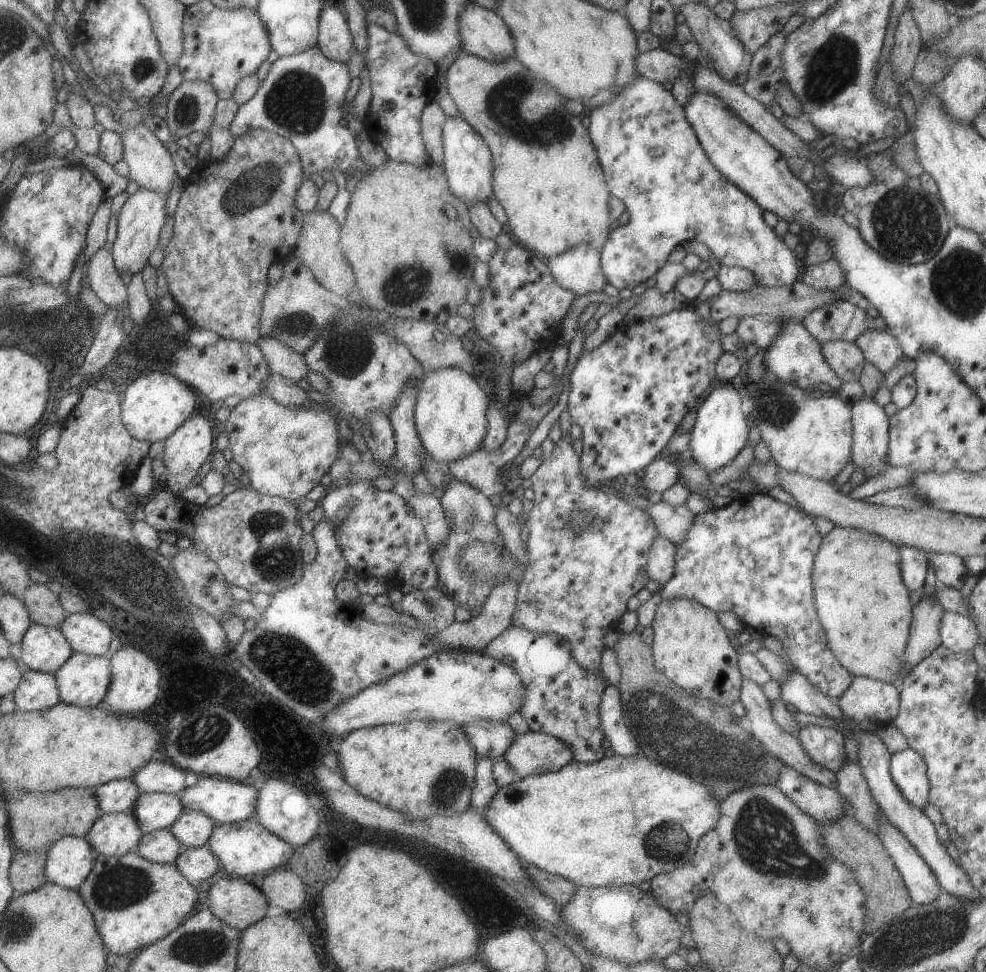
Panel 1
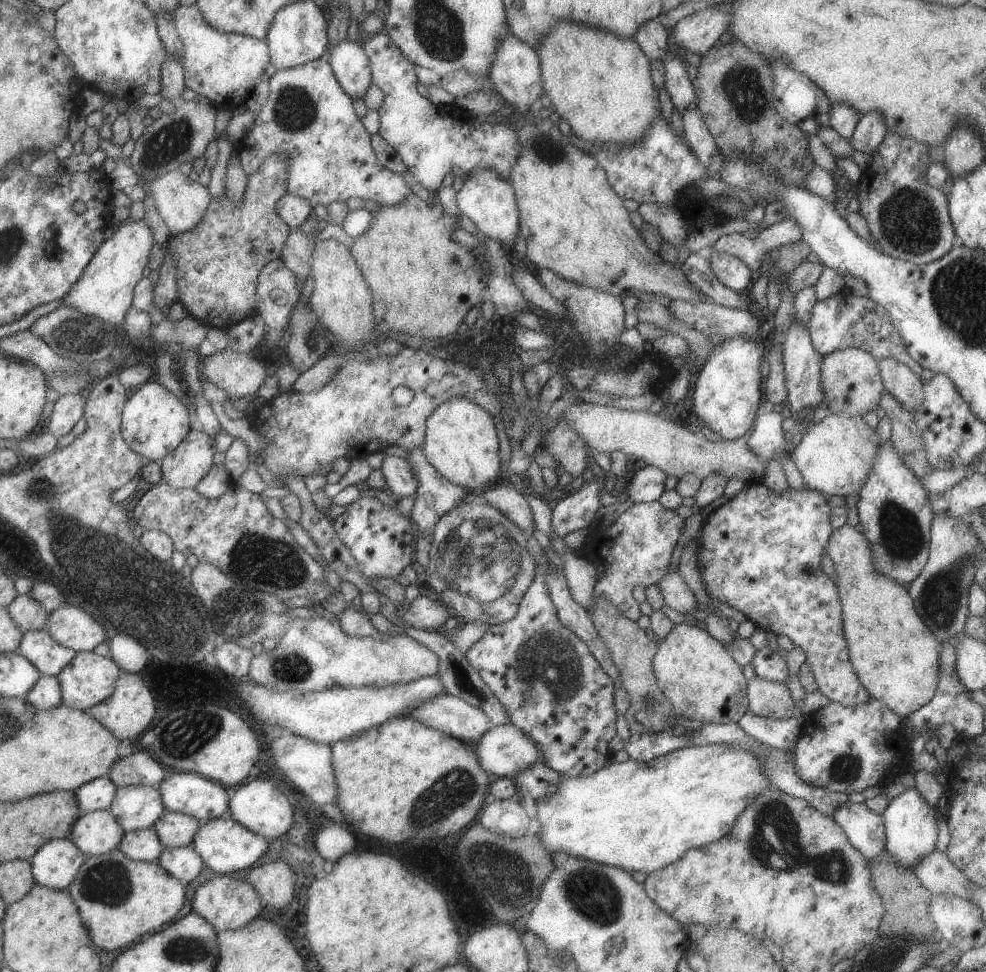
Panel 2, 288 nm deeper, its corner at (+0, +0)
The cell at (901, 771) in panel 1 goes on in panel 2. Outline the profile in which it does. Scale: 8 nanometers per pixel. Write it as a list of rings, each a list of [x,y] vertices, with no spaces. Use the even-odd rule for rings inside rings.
[[[907,788],[897,798],[889,802],[889,806],[883,810],[883,826],[887,834],[885,850],[895,856],[895,862],[899,866],[911,868],[925,856],[929,856],[935,850],[935,838],[937,838],[937,822],[935,822],[935,810],[919,796],[915,788]]]

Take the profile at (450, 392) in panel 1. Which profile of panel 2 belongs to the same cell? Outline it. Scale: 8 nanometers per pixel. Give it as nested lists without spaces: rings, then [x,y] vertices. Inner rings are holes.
[[[449,398],[441,406],[429,414],[425,422],[425,440],[423,440],[423,452],[427,462],[441,474],[447,482],[453,482],[455,486],[461,486],[469,490],[473,496],[477,492],[487,490],[497,480],[503,480],[501,462],[497,456],[497,442],[493,416],[477,406],[469,398]]]

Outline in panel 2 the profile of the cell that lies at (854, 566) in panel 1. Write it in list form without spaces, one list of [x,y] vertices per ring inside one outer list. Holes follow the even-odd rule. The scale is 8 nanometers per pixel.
[[[841,526],[833,530],[827,544],[827,556],[833,562],[835,570],[835,586],[841,602],[841,620],[843,620],[843,634],[849,648],[849,662],[863,684],[863,688],[869,692],[869,698],[879,700],[883,706],[893,710],[901,720],[905,720],[909,714],[919,710],[921,706],[929,704],[935,696],[939,674],[941,674],[941,644],[933,636],[933,632],[925,626],[921,616],[917,614],[913,600],[909,596],[909,590],[903,588],[903,584],[887,578],[885,574],[879,574],[873,566],[873,552],[869,548],[867,538],[863,532],[855,526]]]

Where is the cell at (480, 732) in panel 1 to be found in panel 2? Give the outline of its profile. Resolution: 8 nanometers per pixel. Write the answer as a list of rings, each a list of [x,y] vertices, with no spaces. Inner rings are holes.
[[[441,694],[417,706],[407,718],[415,718],[427,728],[439,730],[465,744],[479,742],[481,736],[493,726],[481,708],[475,708],[465,700],[449,694]]]

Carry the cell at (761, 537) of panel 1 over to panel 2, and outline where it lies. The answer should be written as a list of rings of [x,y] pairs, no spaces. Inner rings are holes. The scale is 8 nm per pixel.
[[[763,482],[745,484],[745,492],[739,492],[727,504],[713,510],[707,520],[703,520],[703,536],[697,558],[703,566],[701,574],[705,592],[711,594],[711,598],[717,598],[719,602],[725,602],[727,606],[739,610],[759,630],[773,632],[775,636],[787,636],[793,646],[805,652],[805,662],[809,662],[821,694],[825,694],[831,702],[839,702],[843,706],[859,706],[869,700],[869,692],[863,688],[849,662],[837,586],[829,576],[821,572],[819,566],[821,552],[823,548],[827,548],[829,536],[833,534],[829,514],[831,508],[827,504],[827,496],[817,490],[789,488],[779,496],[767,492],[763,488]]]

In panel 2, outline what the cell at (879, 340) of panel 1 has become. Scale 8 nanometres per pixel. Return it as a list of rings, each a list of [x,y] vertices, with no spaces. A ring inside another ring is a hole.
[[[881,358],[877,364],[885,392],[899,400],[909,412],[915,412],[923,404],[923,384],[919,376],[895,358]]]

